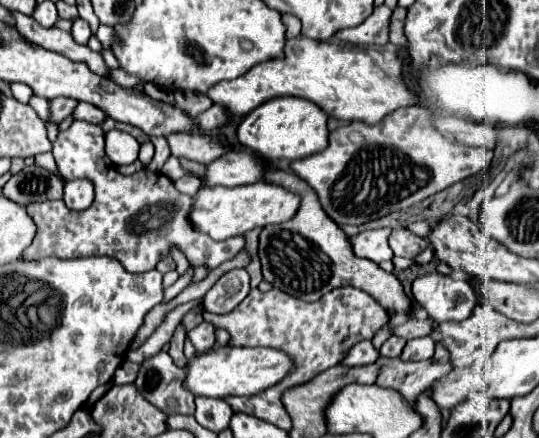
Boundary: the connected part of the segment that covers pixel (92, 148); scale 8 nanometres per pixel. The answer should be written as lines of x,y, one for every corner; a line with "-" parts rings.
74,121
66,131
58,133
52,153
64,179
88,177
94,181
98,195
94,203
80,213
68,209
60,201
26,205
26,211
36,225
36,237
22,253
22,259
34,261
50,255
60,259
108,255
118,259
128,271
142,273
154,269
160,255
168,255
170,245
178,245
192,265
208,265
210,269
244,249
244,237
210,241
210,237
196,231
188,221
192,197
178,193
166,175
148,169
134,175
118,175
104,153
104,131
98,125

